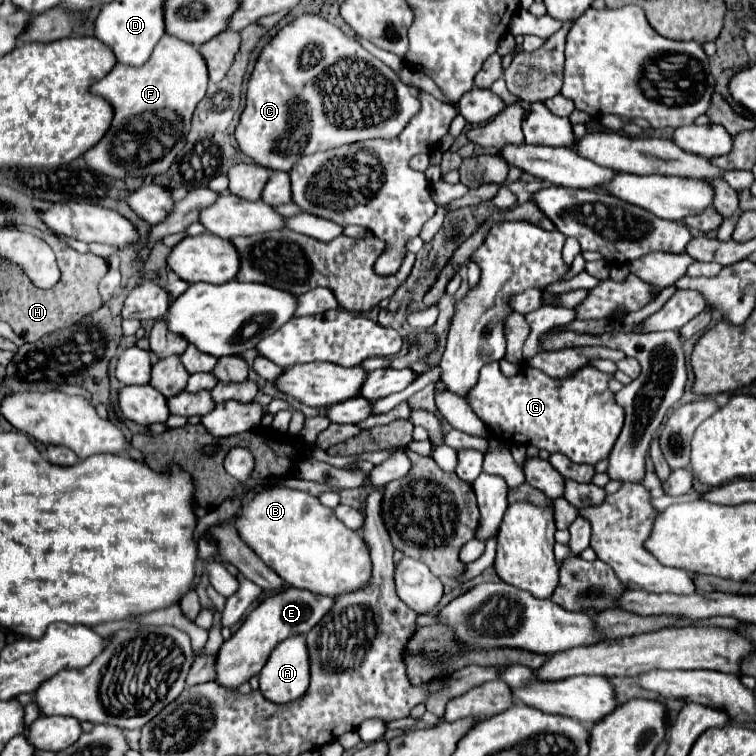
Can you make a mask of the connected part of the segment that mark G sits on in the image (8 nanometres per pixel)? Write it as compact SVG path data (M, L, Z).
M490 362L482 368L478 386L470 392L468 404L488 430L504 442L532 444L550 454L562 452L578 464L594 466L608 458L624 422L624 410L608 390L608 380L610 374L594 366L584 366L566 380L554 380L526 364L522 364L514 378L506 378L498 362Z

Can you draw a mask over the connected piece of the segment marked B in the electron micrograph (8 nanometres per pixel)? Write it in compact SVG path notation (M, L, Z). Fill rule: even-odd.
M268 486L242 506L234 528L244 544L288 586L326 596L340 596L362 588L370 580L372 566L366 542L358 532L346 530L346 526L334 518L334 512L308 492L288 486Z

